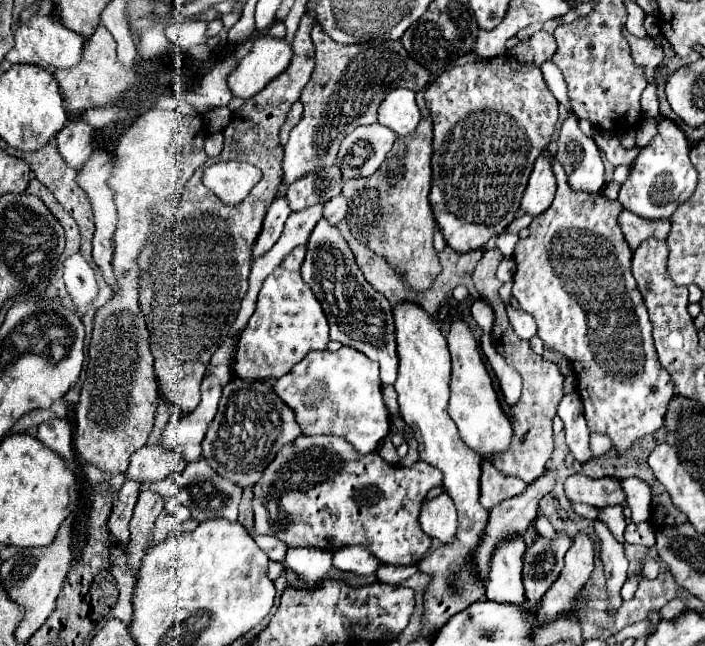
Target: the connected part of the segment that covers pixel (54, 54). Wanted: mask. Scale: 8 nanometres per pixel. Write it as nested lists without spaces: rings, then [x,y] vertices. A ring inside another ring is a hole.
[[[34,15],[26,23],[18,25],[14,31],[14,47],[6,53],[6,59],[10,63],[34,63],[44,69],[64,69],[72,67],[80,61],[82,55],[82,45],[84,37],[70,31],[64,27],[64,23],[58,17],[44,17],[44,15]]]

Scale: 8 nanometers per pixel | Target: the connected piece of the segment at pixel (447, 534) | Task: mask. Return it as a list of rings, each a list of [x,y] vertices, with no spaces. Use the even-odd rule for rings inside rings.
[[[440,493],[436,499],[428,501],[424,509],[420,511],[420,527],[430,537],[452,543],[454,535],[458,531],[458,519],[456,519],[456,507],[450,497]]]

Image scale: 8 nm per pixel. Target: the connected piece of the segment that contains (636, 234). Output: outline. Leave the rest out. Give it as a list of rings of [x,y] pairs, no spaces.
[[[622,211],[618,217],[618,225],[624,233],[624,239],[628,241],[630,249],[634,251],[644,239],[648,237],[656,237],[656,239],[666,239],[670,233],[670,221],[662,219],[662,221],[650,221],[650,219],[642,219],[630,211]]]

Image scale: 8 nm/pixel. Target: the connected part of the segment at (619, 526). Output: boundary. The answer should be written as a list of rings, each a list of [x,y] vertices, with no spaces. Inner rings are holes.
[[[614,505],[600,508],[598,519],[606,523],[610,532],[621,544],[626,543],[623,533],[627,523],[623,514],[623,506]]]

